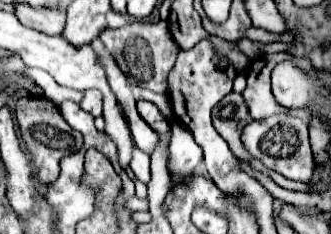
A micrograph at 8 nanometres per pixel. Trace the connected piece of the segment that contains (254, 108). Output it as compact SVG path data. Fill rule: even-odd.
M287 53L261 55L253 59L249 69L245 71L247 87L243 91L243 99L251 119L265 119L275 113L281 113L283 105L279 105L271 93L271 71L277 63L285 59L291 59L291 57Z

